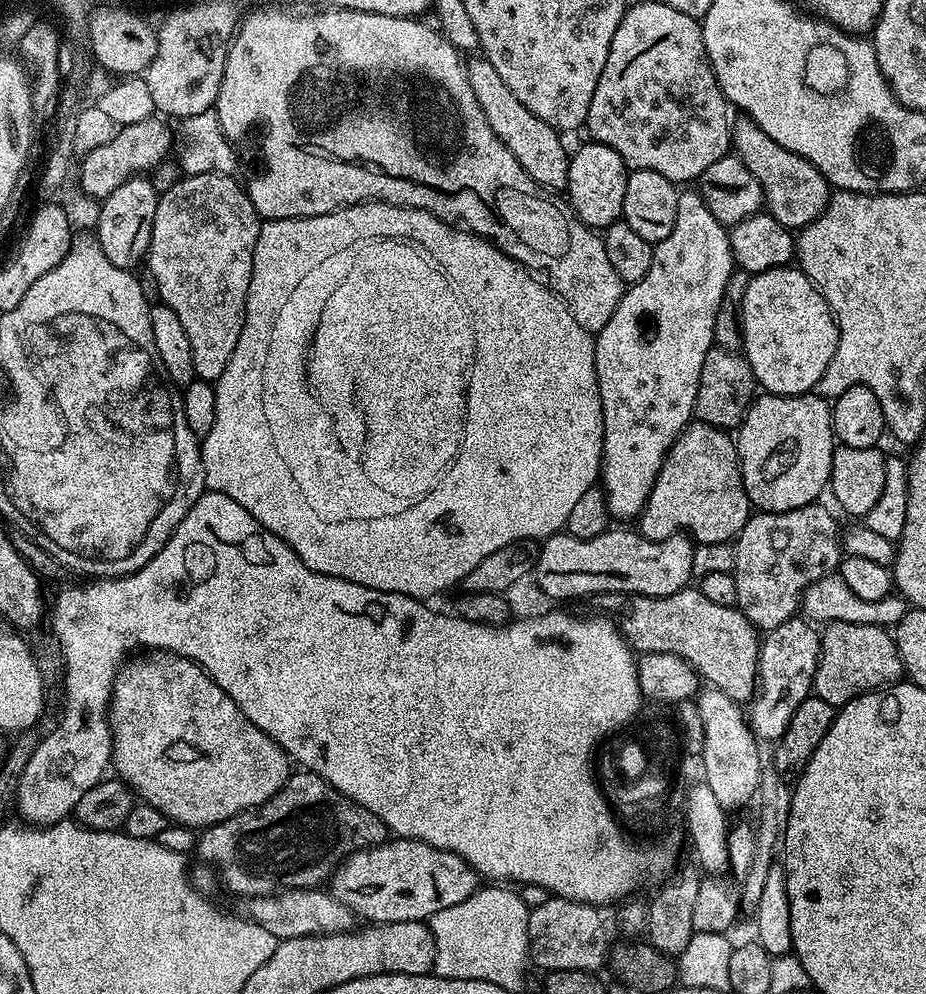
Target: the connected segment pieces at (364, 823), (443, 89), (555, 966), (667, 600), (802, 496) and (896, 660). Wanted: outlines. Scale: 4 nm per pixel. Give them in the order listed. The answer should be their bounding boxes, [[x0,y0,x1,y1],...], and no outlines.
[[196,770,370,898],[214,7,626,334],[528,898,610,972],[599,586,760,702],[734,394,838,512],[812,621,905,710]]

